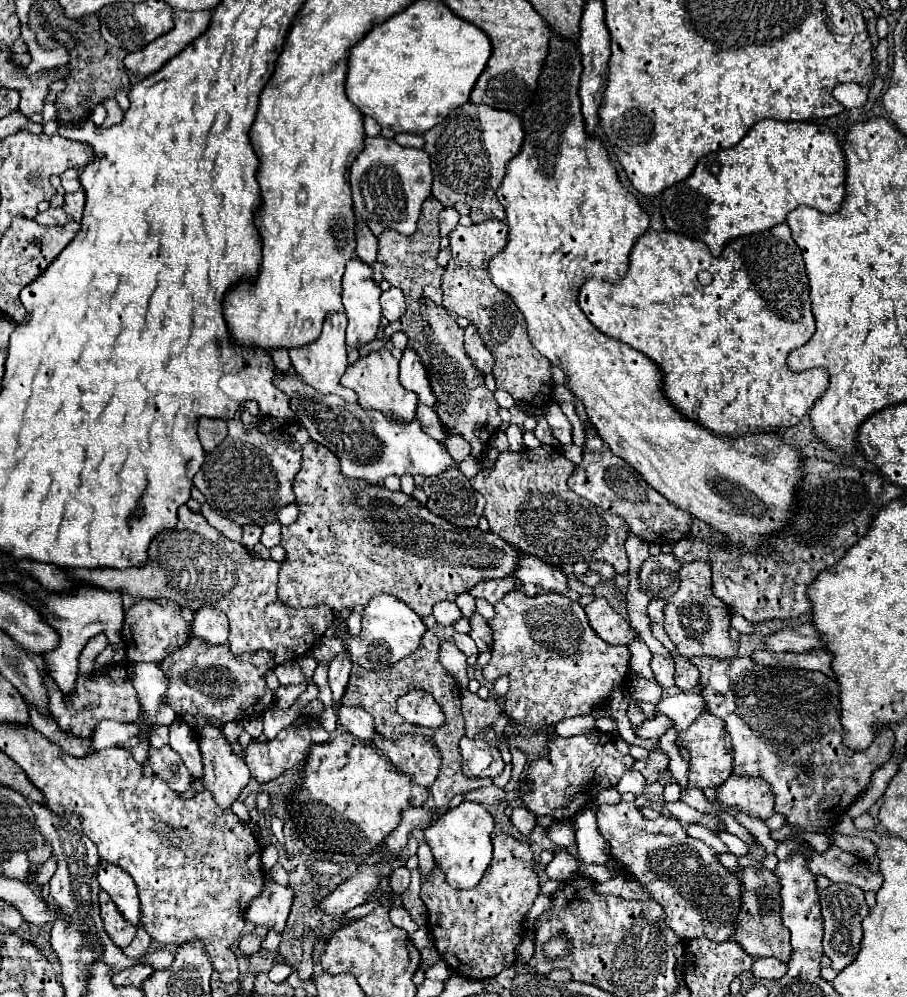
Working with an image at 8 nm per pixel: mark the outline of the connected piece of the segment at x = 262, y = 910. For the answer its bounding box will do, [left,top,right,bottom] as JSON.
[246,872,294,932]

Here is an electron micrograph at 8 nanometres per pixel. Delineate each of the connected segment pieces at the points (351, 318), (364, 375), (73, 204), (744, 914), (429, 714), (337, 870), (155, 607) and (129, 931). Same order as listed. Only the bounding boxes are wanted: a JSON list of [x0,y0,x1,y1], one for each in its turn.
[[342,258,380,346],[340,348,418,422],[64,188,86,222],[736,844,792,962],[398,692,442,728],[310,861,342,875],[122,598,192,664],[100,892,138,948]]

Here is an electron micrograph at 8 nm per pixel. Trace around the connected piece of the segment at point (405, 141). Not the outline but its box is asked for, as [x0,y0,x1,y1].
[394,133,424,149]

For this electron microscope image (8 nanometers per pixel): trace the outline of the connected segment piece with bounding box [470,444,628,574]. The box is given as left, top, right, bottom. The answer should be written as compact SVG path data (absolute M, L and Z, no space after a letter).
M542 444L532 450L524 448L522 452L512 452L512 450L500 452L498 458L494 460L494 468L492 470L482 468L474 478L470 478L470 484L488 500L484 508L484 516L490 524L490 530L498 534L500 538L504 538L506 542L558 568L566 568L568 562L576 564L578 560L588 564L592 560L604 560L614 566L616 574L624 574L628 570L628 556L624 550L628 526L616 514L608 514L594 506L586 506L586 500L574 494L566 484L572 470L574 470L574 464L568 458L564 458L564 454L558 448Z

